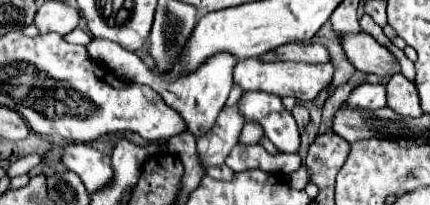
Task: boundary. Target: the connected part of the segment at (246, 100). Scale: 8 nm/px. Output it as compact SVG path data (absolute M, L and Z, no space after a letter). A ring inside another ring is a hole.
M243 93L241 97L241 113L247 121L259 123L265 129L265 137L281 151L281 153L297 153L301 137L299 127L281 99L271 93Z

